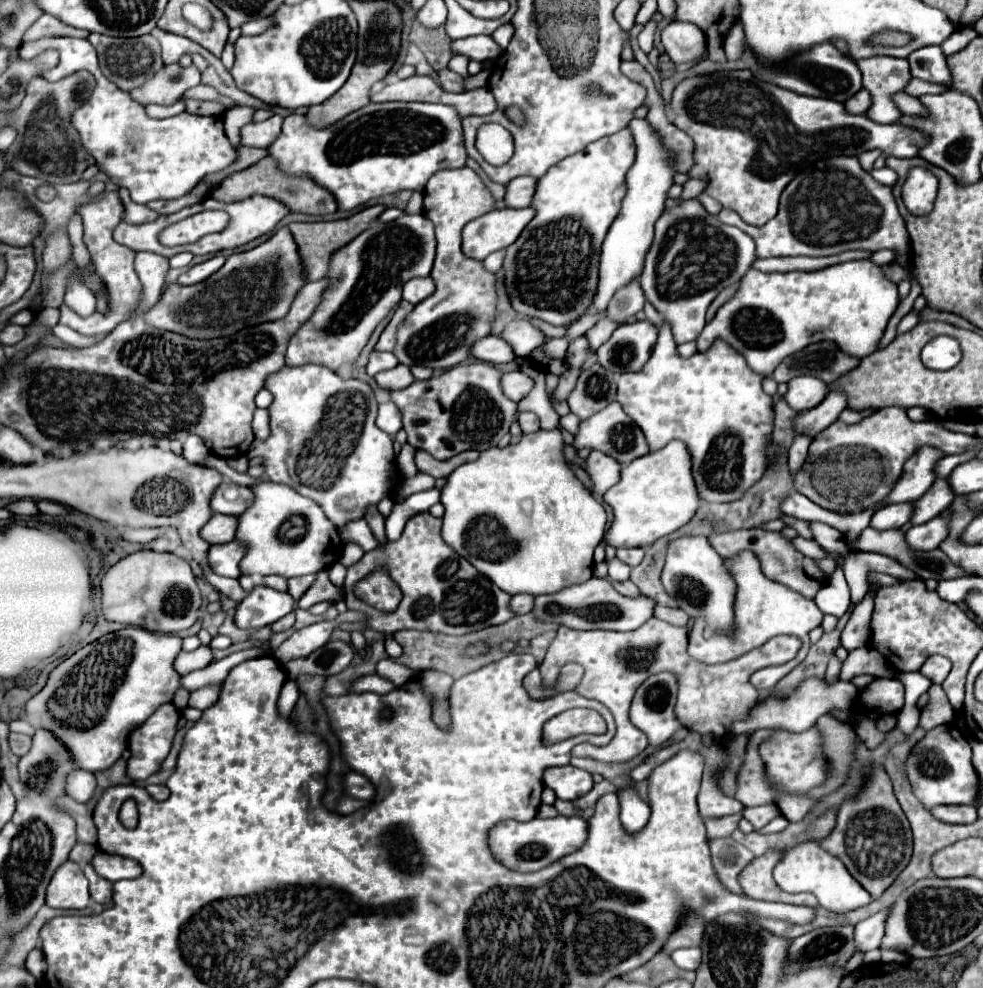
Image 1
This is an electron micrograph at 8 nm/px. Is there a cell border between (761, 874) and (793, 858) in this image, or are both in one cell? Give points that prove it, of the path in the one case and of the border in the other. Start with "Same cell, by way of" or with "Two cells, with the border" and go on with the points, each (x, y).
Two cells, with the border (784, 851), (781, 861), (773, 870), (773, 878), (781, 890), (788, 893), (800, 893)

